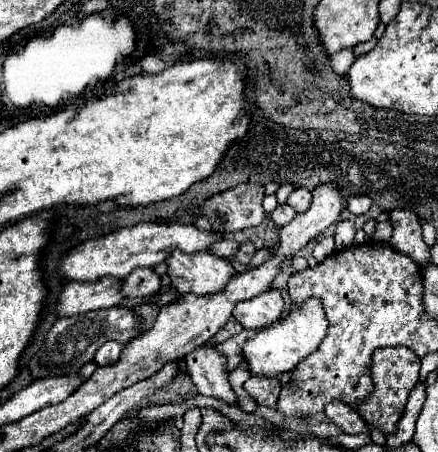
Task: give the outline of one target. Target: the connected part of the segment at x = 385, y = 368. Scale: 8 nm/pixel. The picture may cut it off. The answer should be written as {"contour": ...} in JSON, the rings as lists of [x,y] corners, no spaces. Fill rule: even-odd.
{"contour":[[[386,347],[378,349],[372,357],[372,375],[376,389],[374,393],[356,407],[356,411],[364,417],[366,423],[378,427],[384,435],[390,435],[396,431],[396,423],[404,413],[408,393],[414,389],[418,383],[418,373],[420,373],[420,359],[408,351],[408,347]]]}

